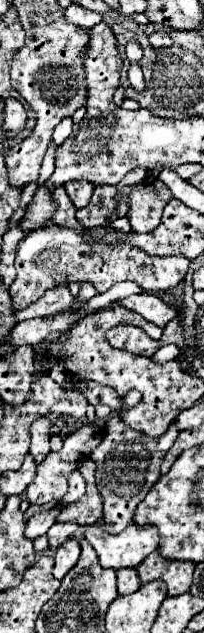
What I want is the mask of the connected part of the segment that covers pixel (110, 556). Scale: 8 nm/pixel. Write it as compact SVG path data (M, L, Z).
M88 526L84 538L96 550L102 568L136 568L150 552L158 548L156 526L128 526L122 534L108 534L98 526Z

